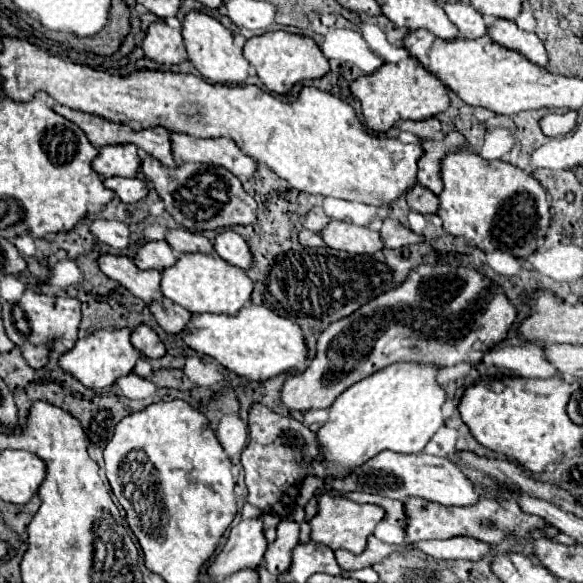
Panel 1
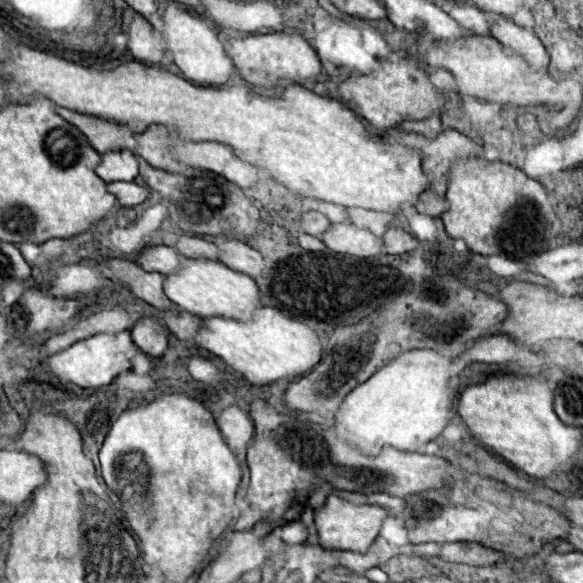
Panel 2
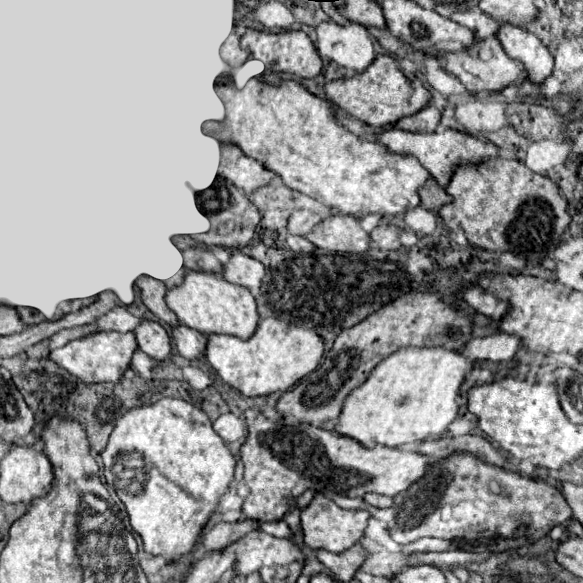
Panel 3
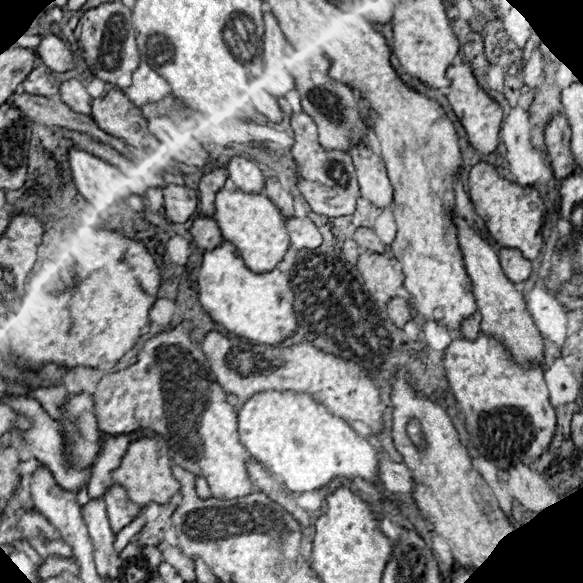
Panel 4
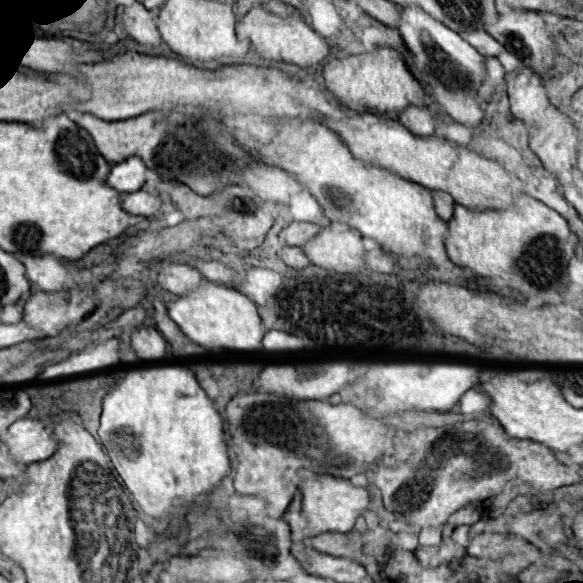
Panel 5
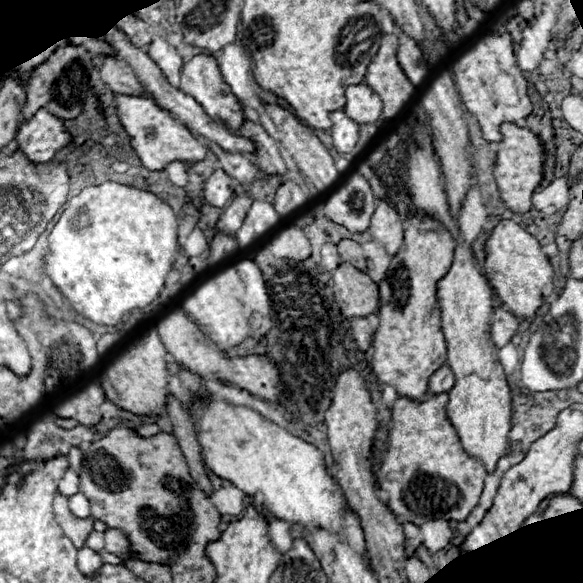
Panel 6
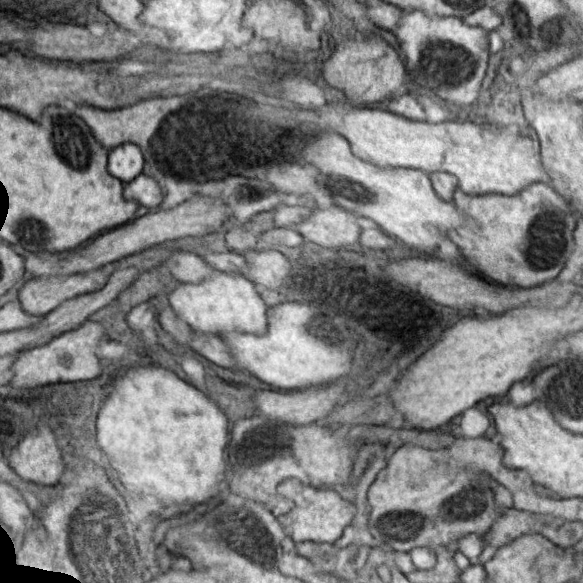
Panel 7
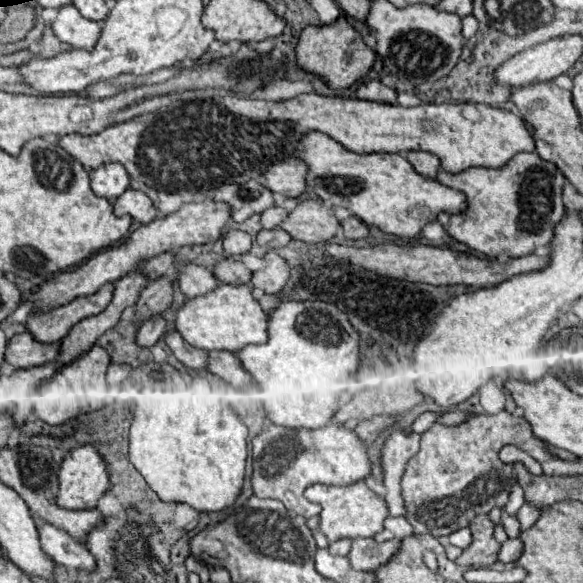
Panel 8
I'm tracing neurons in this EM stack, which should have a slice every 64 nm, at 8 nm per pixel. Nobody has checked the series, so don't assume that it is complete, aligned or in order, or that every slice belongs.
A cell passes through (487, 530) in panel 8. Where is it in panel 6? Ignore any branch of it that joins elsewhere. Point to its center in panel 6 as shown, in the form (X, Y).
(74, 529)

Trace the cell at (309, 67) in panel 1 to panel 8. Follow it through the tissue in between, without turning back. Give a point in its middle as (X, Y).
(234, 16)

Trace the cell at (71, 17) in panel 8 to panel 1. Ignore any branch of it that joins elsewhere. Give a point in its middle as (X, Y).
(163, 44)

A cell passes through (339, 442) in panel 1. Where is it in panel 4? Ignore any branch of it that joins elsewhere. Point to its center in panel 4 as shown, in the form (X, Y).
(303, 445)

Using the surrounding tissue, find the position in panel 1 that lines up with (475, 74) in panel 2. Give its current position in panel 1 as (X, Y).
(477, 78)

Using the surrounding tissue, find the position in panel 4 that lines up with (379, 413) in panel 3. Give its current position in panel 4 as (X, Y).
(267, 426)

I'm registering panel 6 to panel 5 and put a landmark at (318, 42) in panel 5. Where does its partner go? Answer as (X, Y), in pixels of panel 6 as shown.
(522, 206)

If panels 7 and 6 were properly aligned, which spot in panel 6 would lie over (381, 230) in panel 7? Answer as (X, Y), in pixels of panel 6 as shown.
(372, 334)

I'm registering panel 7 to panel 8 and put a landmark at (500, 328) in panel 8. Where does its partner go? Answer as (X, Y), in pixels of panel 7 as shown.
(501, 351)

